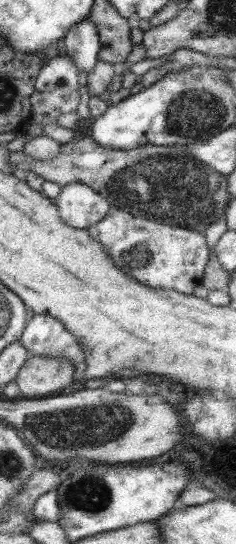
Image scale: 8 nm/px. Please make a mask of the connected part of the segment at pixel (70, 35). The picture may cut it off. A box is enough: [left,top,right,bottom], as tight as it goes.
[60,16,100,73]

